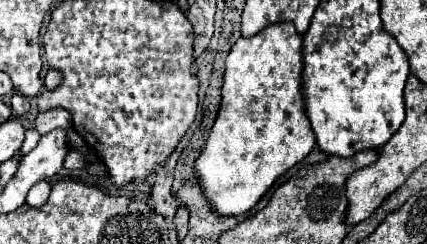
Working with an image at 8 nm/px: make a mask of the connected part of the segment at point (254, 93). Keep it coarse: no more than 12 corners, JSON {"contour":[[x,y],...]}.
{"contour":[[267,25],[227,55],[195,161],[221,215],[303,161],[303,37]]}

